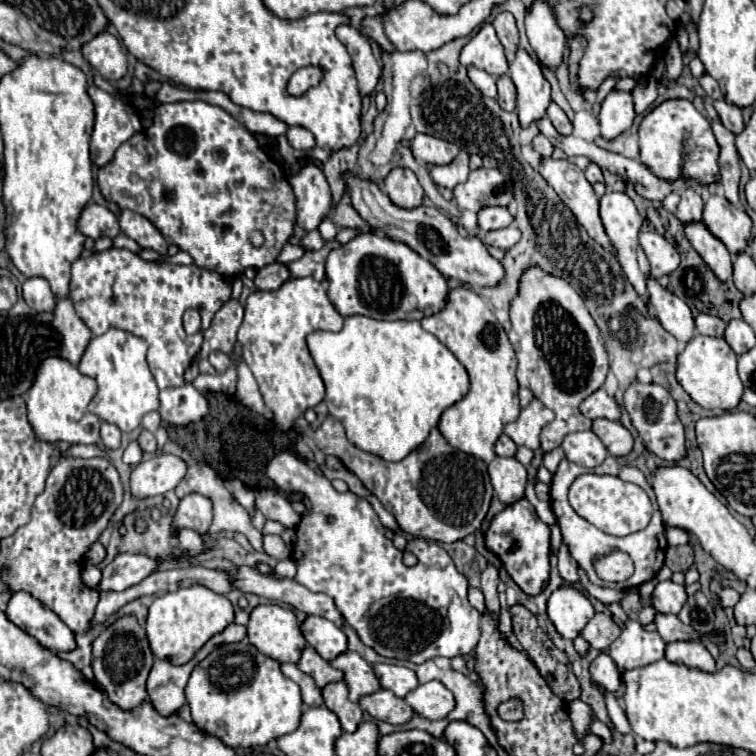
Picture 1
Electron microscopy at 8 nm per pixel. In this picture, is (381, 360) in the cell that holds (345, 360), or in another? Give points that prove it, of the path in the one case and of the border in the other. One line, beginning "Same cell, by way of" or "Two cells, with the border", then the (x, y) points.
Same cell, by way of (363, 355)

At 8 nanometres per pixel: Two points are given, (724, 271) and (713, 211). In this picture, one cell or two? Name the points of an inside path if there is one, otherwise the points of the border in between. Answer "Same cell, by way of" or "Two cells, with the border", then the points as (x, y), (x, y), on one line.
Two cells, with the border (702, 220), (704, 225), (708, 227), (709, 232), (713, 236), (718, 237), (724, 243), (725, 248), (731, 253), (731, 256), (733, 256)

